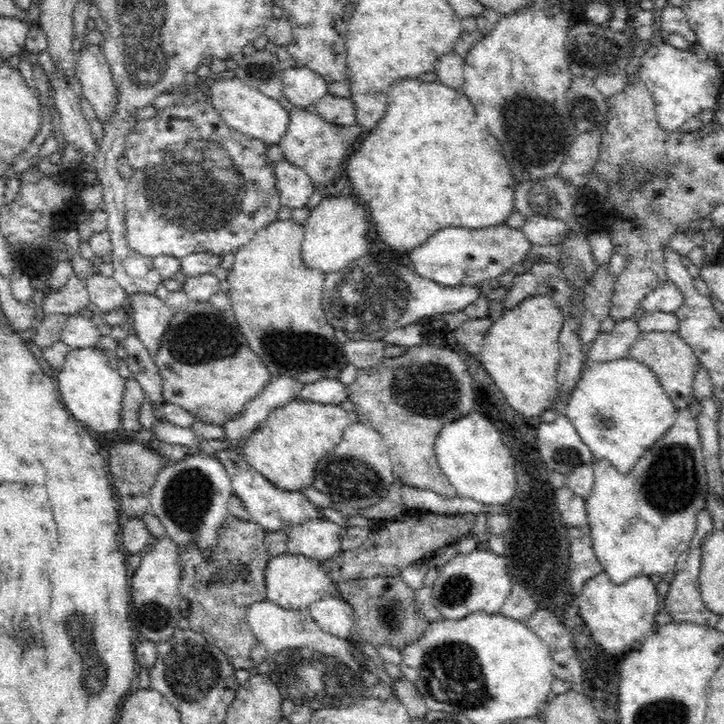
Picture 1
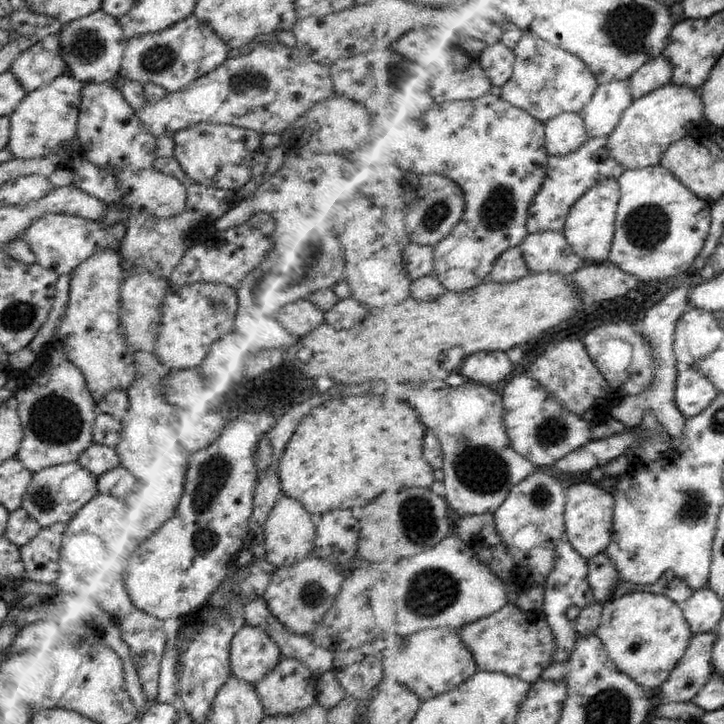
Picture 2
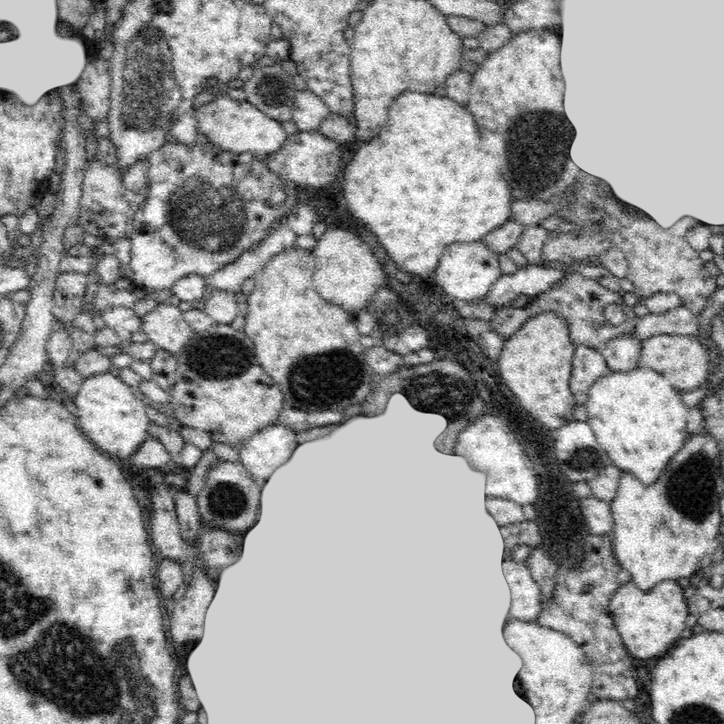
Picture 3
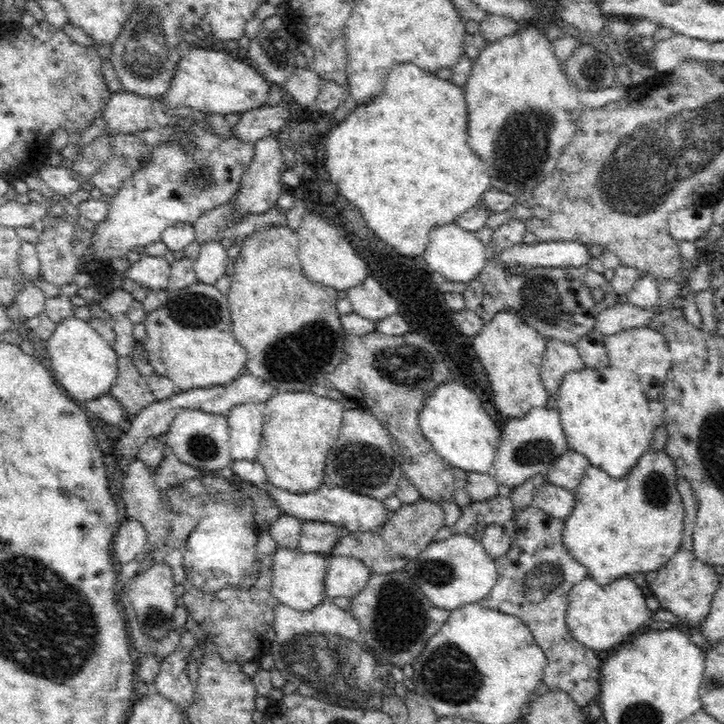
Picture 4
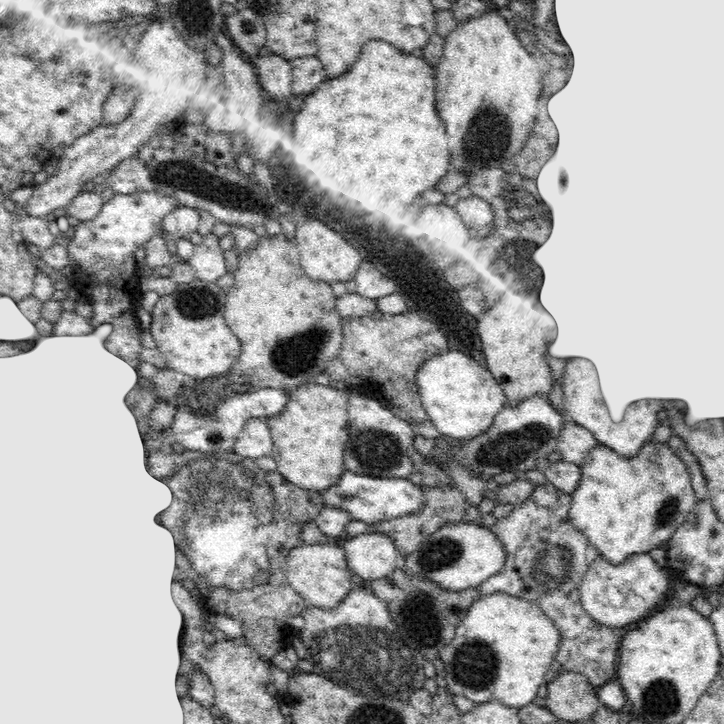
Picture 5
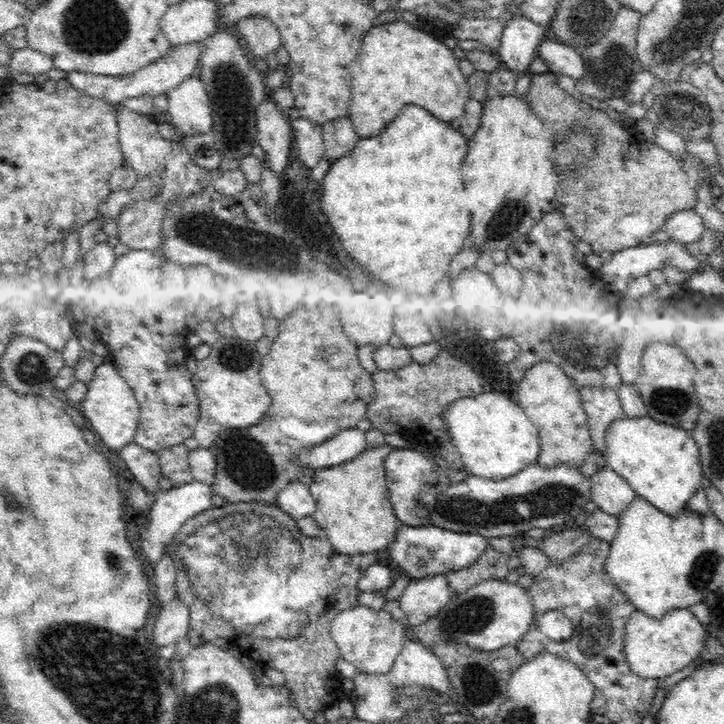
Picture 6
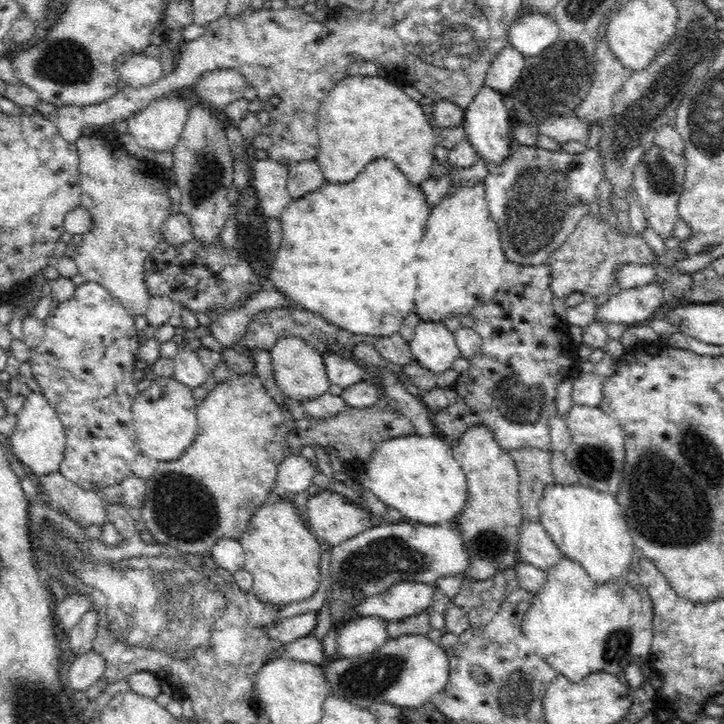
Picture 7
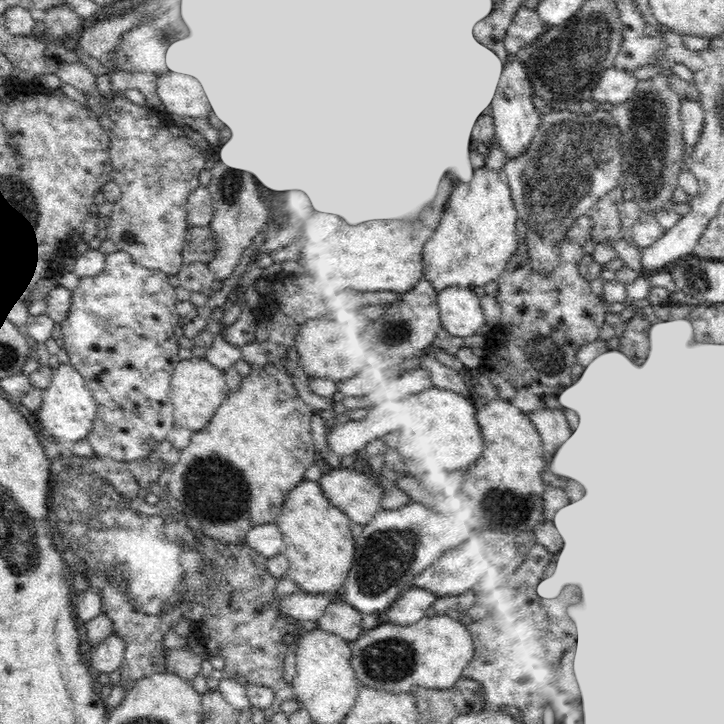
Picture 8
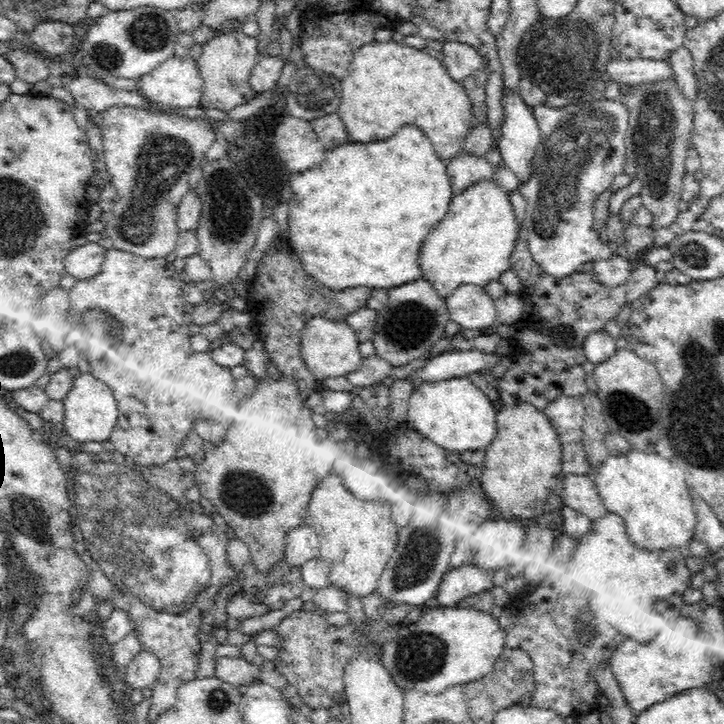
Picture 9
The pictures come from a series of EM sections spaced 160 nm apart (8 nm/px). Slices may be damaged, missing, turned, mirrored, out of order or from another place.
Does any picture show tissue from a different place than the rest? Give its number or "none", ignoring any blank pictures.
2

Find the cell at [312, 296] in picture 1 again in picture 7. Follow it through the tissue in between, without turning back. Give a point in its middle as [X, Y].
[209, 494]

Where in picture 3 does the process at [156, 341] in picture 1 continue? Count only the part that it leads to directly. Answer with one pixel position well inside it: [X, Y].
[167, 325]

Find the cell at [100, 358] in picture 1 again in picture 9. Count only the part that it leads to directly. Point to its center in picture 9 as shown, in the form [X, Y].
[90, 413]

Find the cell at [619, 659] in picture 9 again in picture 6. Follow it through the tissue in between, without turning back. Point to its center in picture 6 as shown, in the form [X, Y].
[655, 649]

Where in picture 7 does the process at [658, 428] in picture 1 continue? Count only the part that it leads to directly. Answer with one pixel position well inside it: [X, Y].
[590, 527]

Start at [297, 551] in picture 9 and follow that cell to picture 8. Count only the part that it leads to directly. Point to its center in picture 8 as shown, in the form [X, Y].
[266, 539]

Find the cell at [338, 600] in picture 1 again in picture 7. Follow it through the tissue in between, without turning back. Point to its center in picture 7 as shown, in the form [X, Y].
[364, 635]

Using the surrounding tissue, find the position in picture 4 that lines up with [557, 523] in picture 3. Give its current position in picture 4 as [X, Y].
[526, 503]

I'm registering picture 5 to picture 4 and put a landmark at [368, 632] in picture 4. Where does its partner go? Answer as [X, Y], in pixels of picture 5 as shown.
[389, 615]

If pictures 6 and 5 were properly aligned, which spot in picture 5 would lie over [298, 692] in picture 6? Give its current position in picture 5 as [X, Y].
[250, 638]

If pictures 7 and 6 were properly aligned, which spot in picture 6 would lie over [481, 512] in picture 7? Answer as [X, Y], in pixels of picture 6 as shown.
[547, 462]

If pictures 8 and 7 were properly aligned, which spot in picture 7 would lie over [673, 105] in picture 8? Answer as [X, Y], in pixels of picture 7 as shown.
[645, 147]

